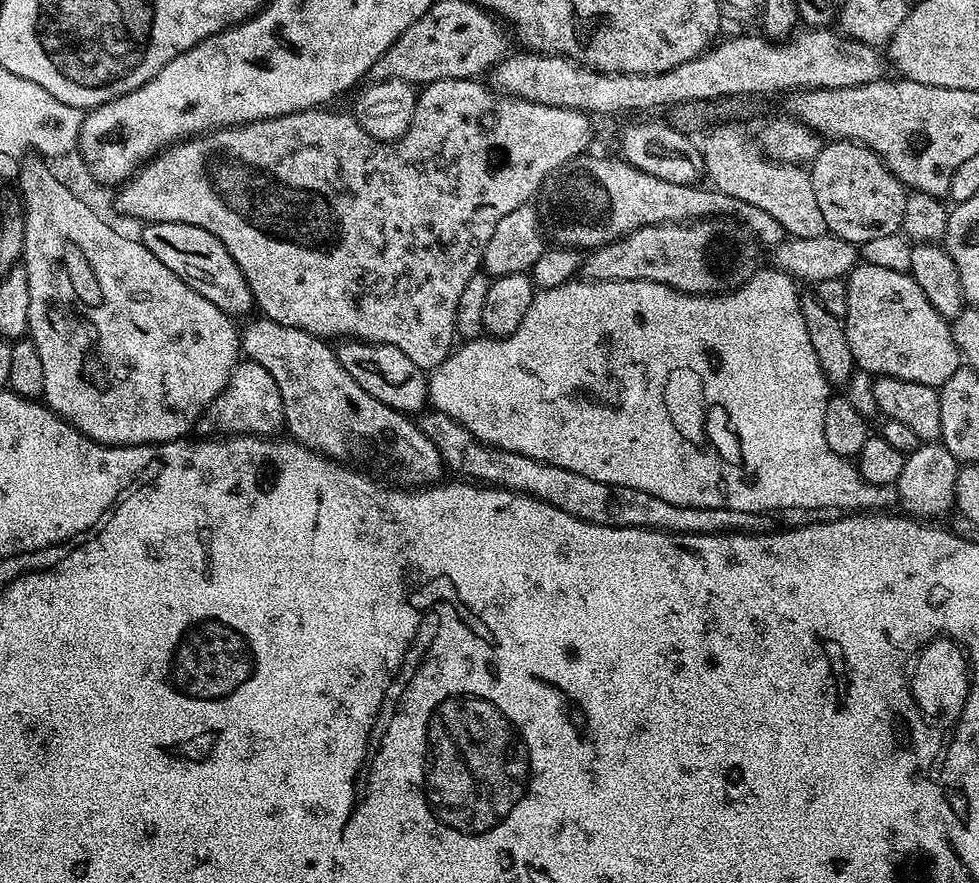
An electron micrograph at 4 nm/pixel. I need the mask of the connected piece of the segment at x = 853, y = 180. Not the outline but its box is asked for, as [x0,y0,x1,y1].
[810,140,906,245]

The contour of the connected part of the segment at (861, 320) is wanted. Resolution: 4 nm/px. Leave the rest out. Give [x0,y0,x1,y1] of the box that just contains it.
[843,262,962,389]

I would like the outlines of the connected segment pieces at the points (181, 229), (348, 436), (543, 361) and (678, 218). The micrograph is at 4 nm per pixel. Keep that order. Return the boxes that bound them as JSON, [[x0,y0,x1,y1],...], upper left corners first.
[[138,222,253,318],[240,318,446,490],[428,266,885,514],[543,155,786,250]]

